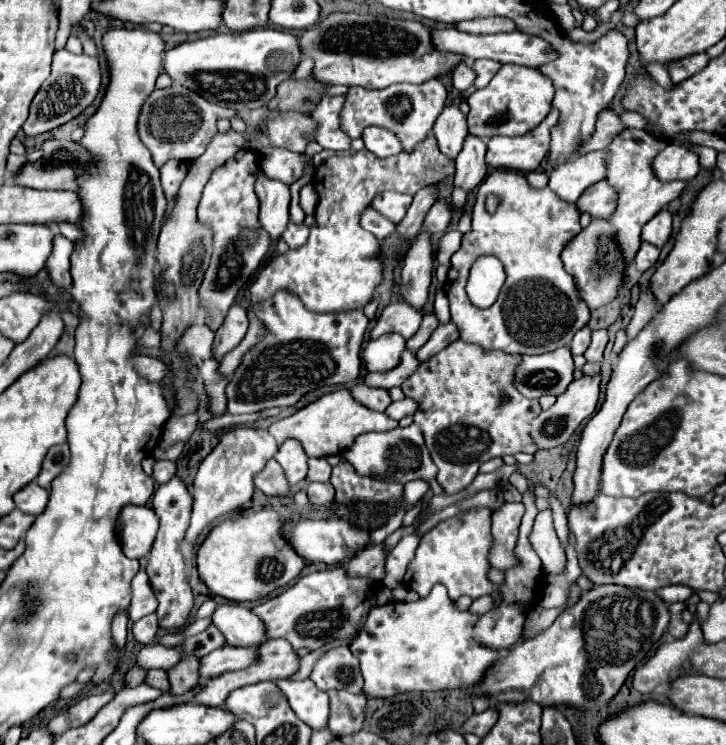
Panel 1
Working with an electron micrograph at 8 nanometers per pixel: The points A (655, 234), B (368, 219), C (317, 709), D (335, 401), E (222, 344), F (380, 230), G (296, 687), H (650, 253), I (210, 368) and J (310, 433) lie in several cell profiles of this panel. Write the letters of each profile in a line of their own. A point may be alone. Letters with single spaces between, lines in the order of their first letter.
A
B F
C G
D J
E
H
I

